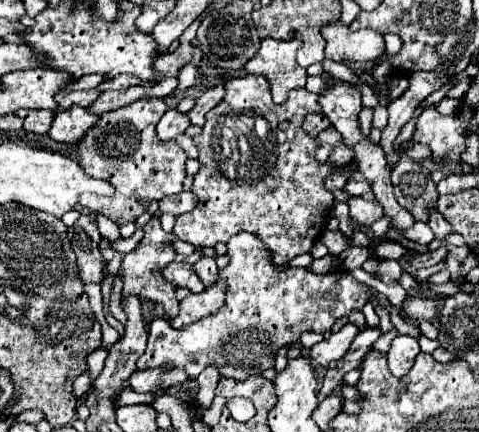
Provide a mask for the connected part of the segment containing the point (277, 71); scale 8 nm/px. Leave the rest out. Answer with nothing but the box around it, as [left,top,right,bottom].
[242,38,306,102]

